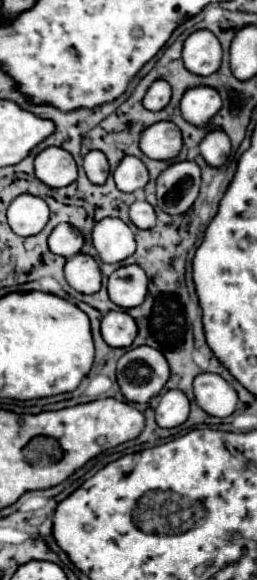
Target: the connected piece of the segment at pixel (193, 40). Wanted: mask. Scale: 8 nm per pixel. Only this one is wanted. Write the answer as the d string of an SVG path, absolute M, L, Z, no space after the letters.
M198 30L190 34L184 42L182 60L186 70L198 76L210 76L220 68L222 48L218 38L208 30Z

